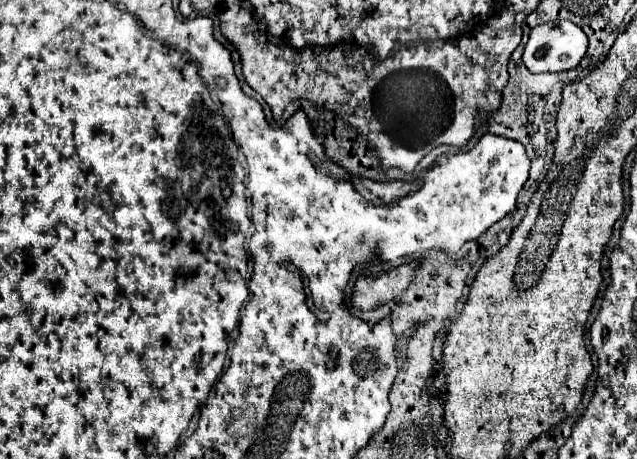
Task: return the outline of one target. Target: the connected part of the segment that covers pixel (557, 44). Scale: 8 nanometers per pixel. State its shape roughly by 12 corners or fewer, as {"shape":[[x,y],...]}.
{"shape":[[574,22],[532,28],[530,72],[576,68],[588,38]]}

